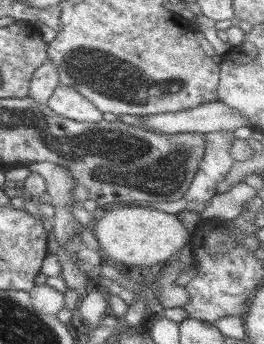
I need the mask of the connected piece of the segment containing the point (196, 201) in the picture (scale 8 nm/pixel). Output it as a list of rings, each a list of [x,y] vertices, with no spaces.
[[[214,131],[204,134],[203,158],[197,166],[197,172],[184,193],[187,200],[186,210],[198,213],[216,194],[216,185],[231,170],[232,160],[229,156],[231,131]]]

